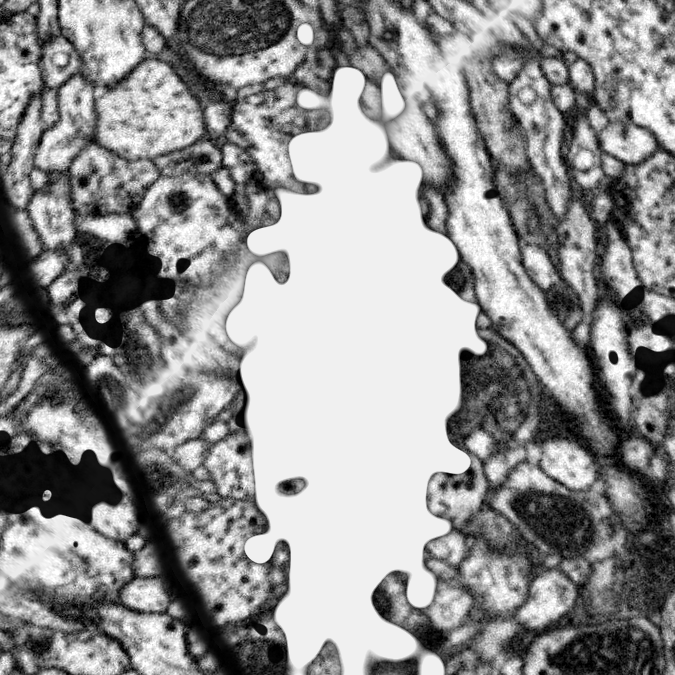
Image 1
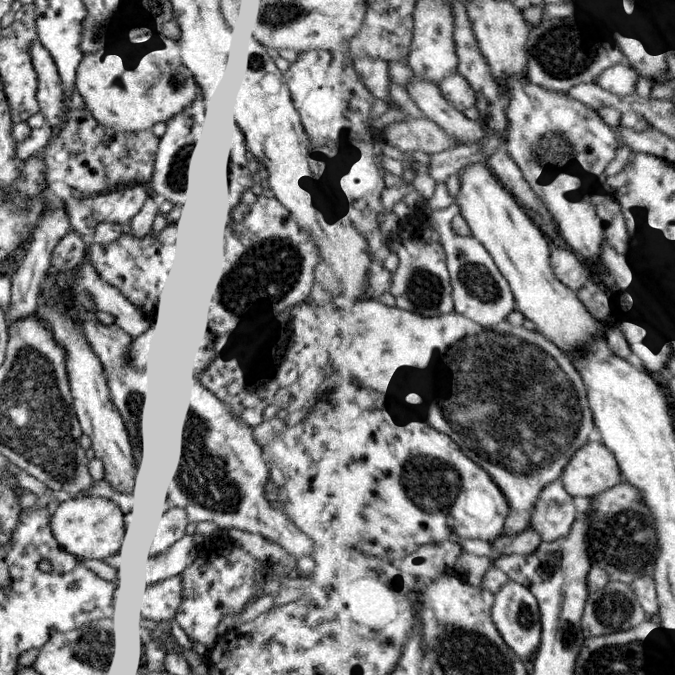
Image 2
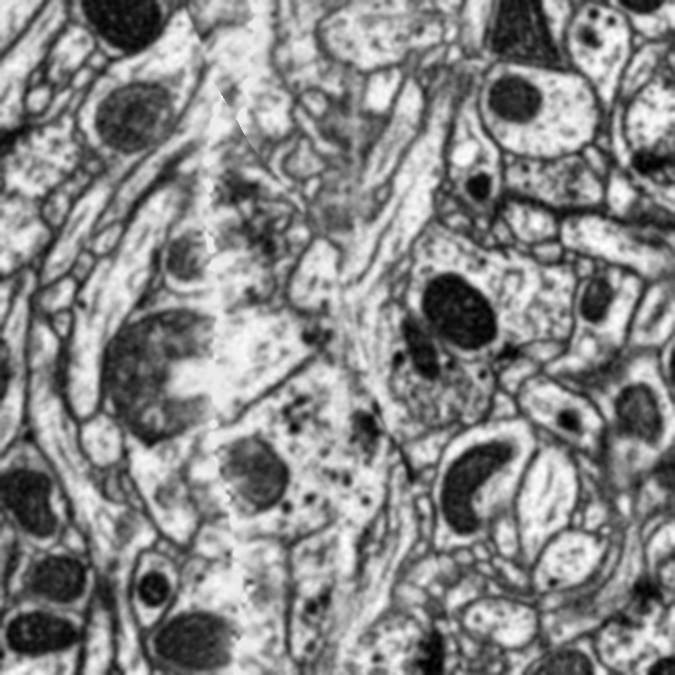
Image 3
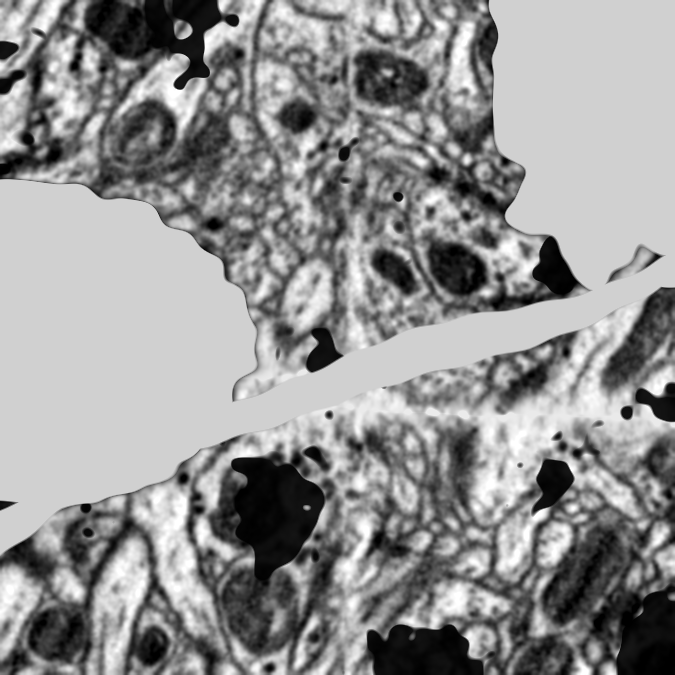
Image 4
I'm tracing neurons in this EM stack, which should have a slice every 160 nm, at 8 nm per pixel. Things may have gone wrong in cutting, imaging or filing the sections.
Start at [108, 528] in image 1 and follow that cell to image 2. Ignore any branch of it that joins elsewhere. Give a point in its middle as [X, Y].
[90, 528]

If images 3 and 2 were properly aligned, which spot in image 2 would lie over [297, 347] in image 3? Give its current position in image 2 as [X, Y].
[382, 355]

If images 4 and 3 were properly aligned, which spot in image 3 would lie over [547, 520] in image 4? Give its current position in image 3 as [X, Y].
[557, 533]

